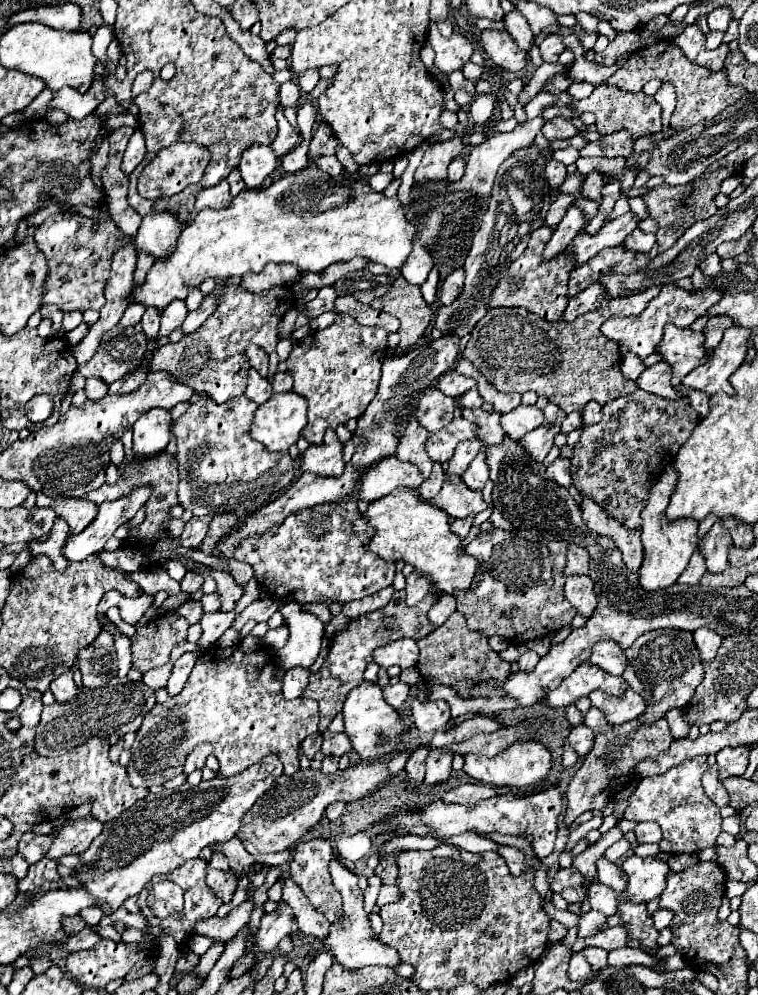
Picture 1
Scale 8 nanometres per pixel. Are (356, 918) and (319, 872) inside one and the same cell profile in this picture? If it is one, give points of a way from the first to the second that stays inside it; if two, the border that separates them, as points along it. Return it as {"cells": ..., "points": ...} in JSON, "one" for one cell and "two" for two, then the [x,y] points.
{"cells":"two","points":[[332,924],[340,923],[343,920],[342,897],[333,885],[328,866],[328,859],[336,855]]}

